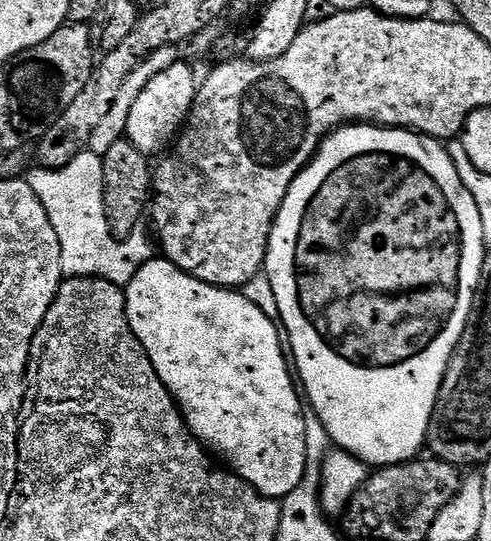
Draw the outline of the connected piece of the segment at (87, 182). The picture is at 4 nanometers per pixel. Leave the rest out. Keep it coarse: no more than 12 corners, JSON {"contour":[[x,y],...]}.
{"contour":[[101,155],[27,175],[58,232],[61,275],[127,288],[149,231],[113,234]]}

